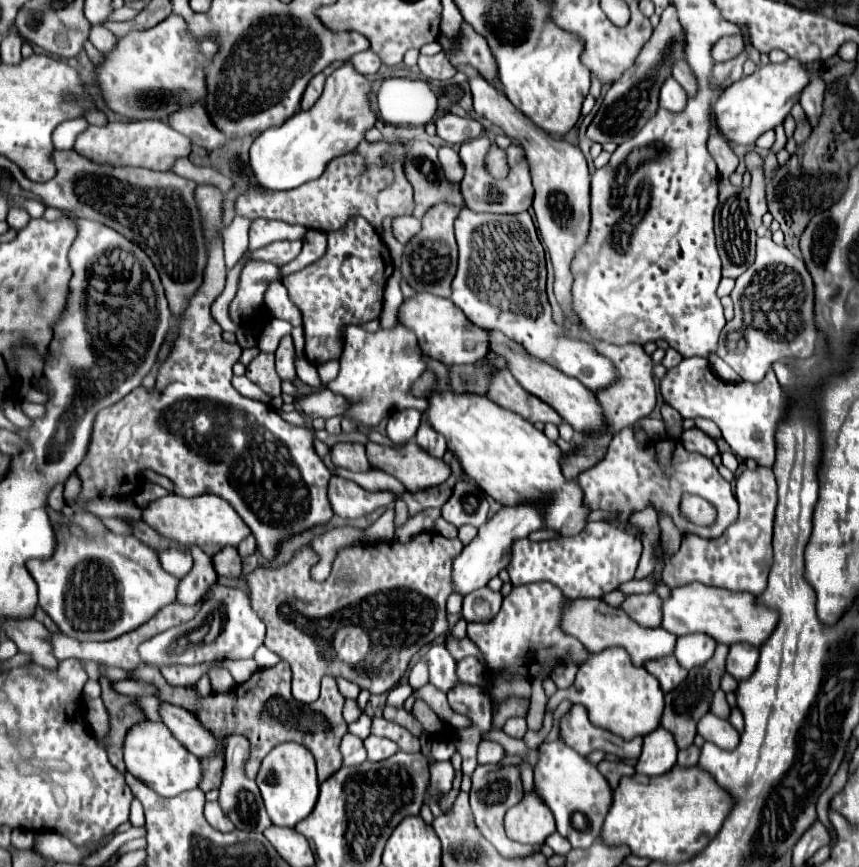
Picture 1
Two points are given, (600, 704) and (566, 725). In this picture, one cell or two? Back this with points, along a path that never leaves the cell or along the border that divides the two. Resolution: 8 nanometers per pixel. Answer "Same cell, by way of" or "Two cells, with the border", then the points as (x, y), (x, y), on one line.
Two cells, with the border (573, 704), (583, 705), (587, 710), (589, 721), (595, 727), (606, 729), (613, 733), (613, 735), (618, 735), (622, 738)

